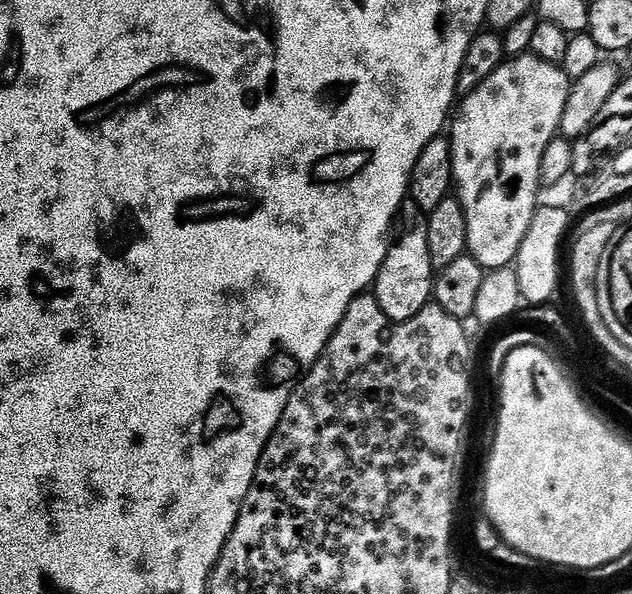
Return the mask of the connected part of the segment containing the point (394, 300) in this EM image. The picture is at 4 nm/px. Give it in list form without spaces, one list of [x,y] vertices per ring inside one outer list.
[[[405,199],[398,213],[400,237],[388,245],[388,253],[374,281],[378,306],[390,319],[409,320],[426,307],[434,296],[434,269],[430,262],[430,238],[426,213],[411,199]]]

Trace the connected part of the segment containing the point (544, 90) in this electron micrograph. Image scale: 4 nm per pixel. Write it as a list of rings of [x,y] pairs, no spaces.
[[[531,54],[514,56],[505,59],[498,70],[486,78],[486,82],[467,93],[455,109],[450,124],[454,196],[466,214],[467,255],[473,256],[485,270],[509,267],[515,261],[519,247],[530,230],[531,220],[538,207],[536,190],[541,189],[540,167],[543,155],[548,145],[558,136],[569,87],[569,78],[561,65],[547,64]]]

